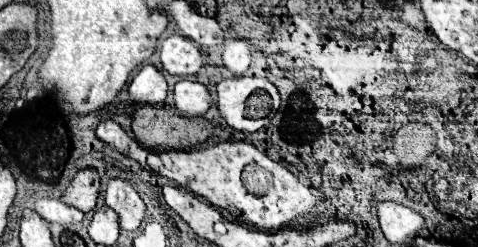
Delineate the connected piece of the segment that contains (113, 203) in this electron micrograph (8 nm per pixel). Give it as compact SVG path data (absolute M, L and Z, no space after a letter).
M122 179L108 181L104 201L110 209L114 209L118 213L120 229L138 231L138 227L144 219L146 207L130 183L126 183Z

